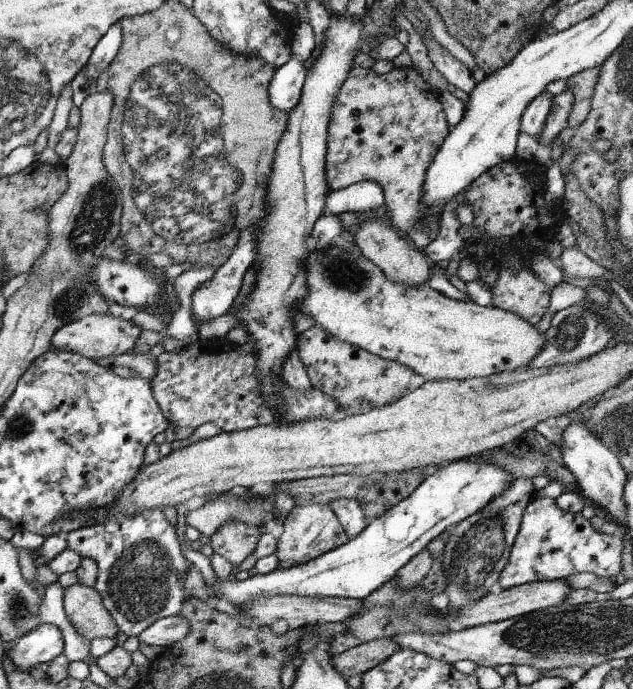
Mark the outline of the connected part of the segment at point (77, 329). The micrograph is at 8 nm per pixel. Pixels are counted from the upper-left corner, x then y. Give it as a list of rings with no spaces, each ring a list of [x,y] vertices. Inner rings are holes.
[[[90,314],[79,320],[63,324],[51,336],[50,346],[57,350],[80,354],[85,358],[106,358],[134,350],[139,328],[131,326],[129,321],[111,315]]]

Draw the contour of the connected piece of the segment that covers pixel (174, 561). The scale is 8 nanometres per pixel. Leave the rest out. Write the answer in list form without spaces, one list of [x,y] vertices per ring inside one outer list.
[[[159,508],[141,510],[131,518],[117,516],[115,512],[101,523],[64,534],[69,549],[95,562],[97,582],[93,588],[113,618],[113,624],[127,636],[136,637],[153,622],[178,615],[181,604],[191,598],[183,584],[192,565],[179,548],[171,516],[161,511]]]

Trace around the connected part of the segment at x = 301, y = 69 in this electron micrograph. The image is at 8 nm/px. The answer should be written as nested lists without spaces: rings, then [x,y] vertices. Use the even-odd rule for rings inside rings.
[[[291,55],[283,66],[275,69],[267,88],[269,104],[275,110],[289,112],[297,104],[306,67],[297,56]]]

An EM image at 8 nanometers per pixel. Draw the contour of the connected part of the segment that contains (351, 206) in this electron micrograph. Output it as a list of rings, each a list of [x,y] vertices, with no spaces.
[[[359,181],[346,188],[329,191],[325,199],[326,213],[339,215],[345,212],[377,211],[384,204],[381,188],[375,182]]]

